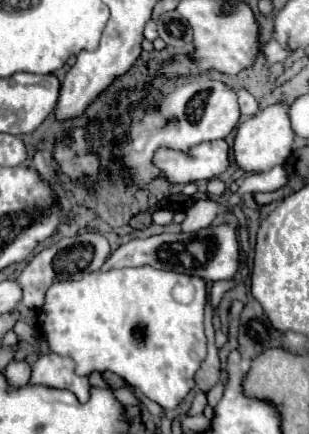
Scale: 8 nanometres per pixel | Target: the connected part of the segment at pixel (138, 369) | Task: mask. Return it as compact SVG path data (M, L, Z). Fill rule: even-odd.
M151 265L123 267L123 269L105 271L105 273L103 271L87 273L81 281L55 281L49 287L47 297L45 297L45 305L41 309L41 325L45 327L45 335L49 339L51 351L73 359L77 375L89 375L91 371L113 371L115 375L125 379L135 389L141 389L151 401L159 403L163 409L175 409L183 401L183 397L195 387L195 373L197 373L201 361L207 355L207 337L205 337L205 331L203 331L203 321L201 321L201 315L205 311L205 303L207 303L207 283L201 281L201 277L189 277L189 275L183 275L183 273L169 273L169 271L153 269Z

